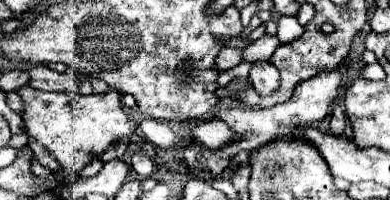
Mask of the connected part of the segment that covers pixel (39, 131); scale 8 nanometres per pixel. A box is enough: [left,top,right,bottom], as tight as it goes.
[16,85,134,179]

